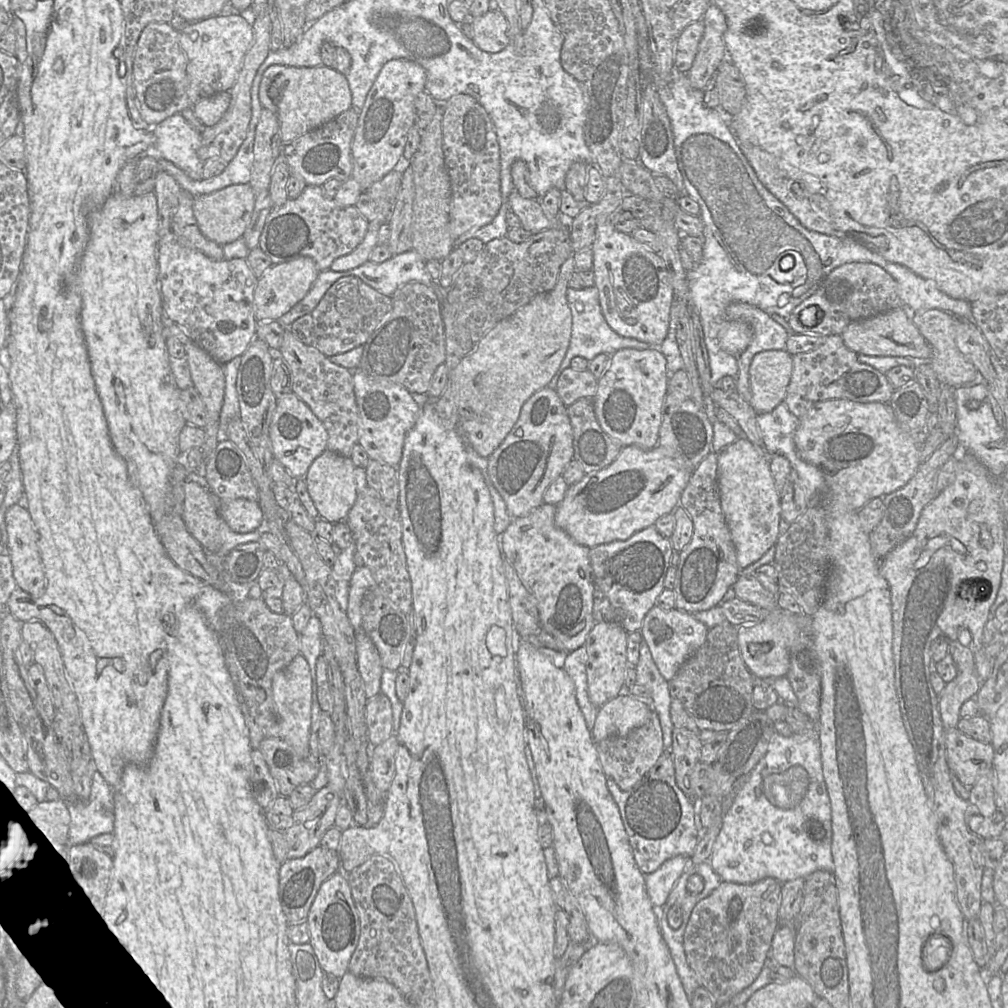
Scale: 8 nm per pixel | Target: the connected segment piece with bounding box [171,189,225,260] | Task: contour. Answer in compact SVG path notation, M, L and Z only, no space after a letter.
M182 189L172 217L171 231L182 245L198 250L213 260L223 260L222 246L206 238L198 226L193 211L194 199Z

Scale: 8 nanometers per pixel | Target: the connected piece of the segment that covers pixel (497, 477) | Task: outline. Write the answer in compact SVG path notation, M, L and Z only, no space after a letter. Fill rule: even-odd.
M544 387L523 404L514 427L487 459L488 474L505 501L511 520L524 517L543 504L545 490L572 459L573 430L567 407L555 389Z

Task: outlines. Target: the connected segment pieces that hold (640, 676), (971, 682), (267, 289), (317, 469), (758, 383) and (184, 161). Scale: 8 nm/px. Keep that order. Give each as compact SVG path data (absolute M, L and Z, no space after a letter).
M642 640L638 663L634 666L636 684L646 687L651 694L651 708L657 713L663 735L663 748L669 751L672 746L674 725L670 716L672 697L669 692L668 681L659 672L649 649Z
M959 672L956 677L945 684L943 691L938 695L938 707L945 730L955 728L961 718L960 708L965 701L977 695L982 681L975 672Z
M309 257L273 264L258 278L254 292L254 310L257 321L278 321L310 291L319 271Z
M327 449L311 464L304 481L322 519L332 524L345 522L358 496L354 469L350 458Z
M786 350L762 351L753 357L749 368L750 388L752 393L749 403L757 414L769 413L785 401L792 371L792 355Z
M181 113L153 126L157 158L172 162L193 180L203 180L204 162L198 157L202 133L194 129Z

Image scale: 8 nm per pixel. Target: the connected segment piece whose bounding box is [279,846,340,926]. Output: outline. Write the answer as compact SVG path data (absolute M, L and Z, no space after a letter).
M321 846L313 849L302 858L288 859L280 866L279 897L288 926L306 923L310 907L321 884L337 871L340 871L340 857L337 851Z

